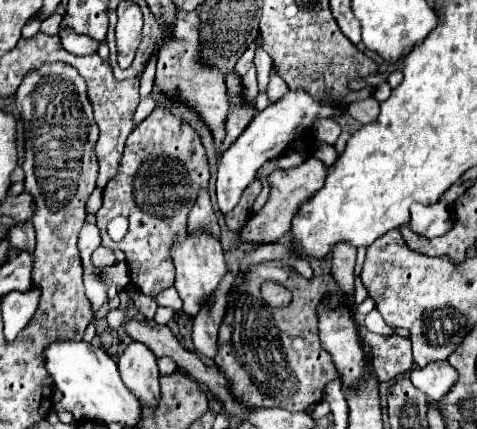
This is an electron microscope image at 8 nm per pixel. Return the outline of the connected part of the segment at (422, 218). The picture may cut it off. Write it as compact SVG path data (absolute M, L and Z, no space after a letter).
M438 201L434 205L414 203L410 207L410 229L426 239L440 237L452 227L452 207L446 201Z

